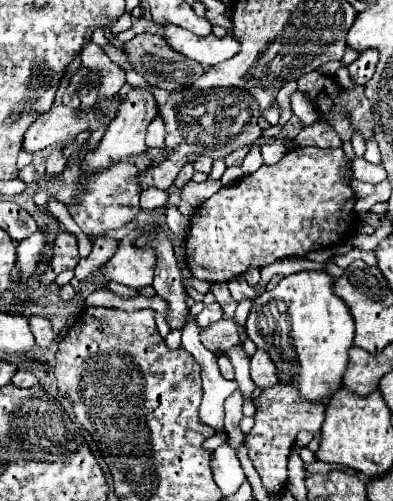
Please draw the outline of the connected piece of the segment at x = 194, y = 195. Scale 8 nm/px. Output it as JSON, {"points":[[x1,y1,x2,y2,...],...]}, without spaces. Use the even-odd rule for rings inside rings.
{"points":[[213,180,213,184,205,183,196,183,190,182,190,184,186,184,184,188,182,188,182,192,180,192,180,198,182,200,186,200,190,206,194,206,194,208,198,208,202,202,205,202,210,198,210,196,214,196,218,190,223,187,220,180]]}

